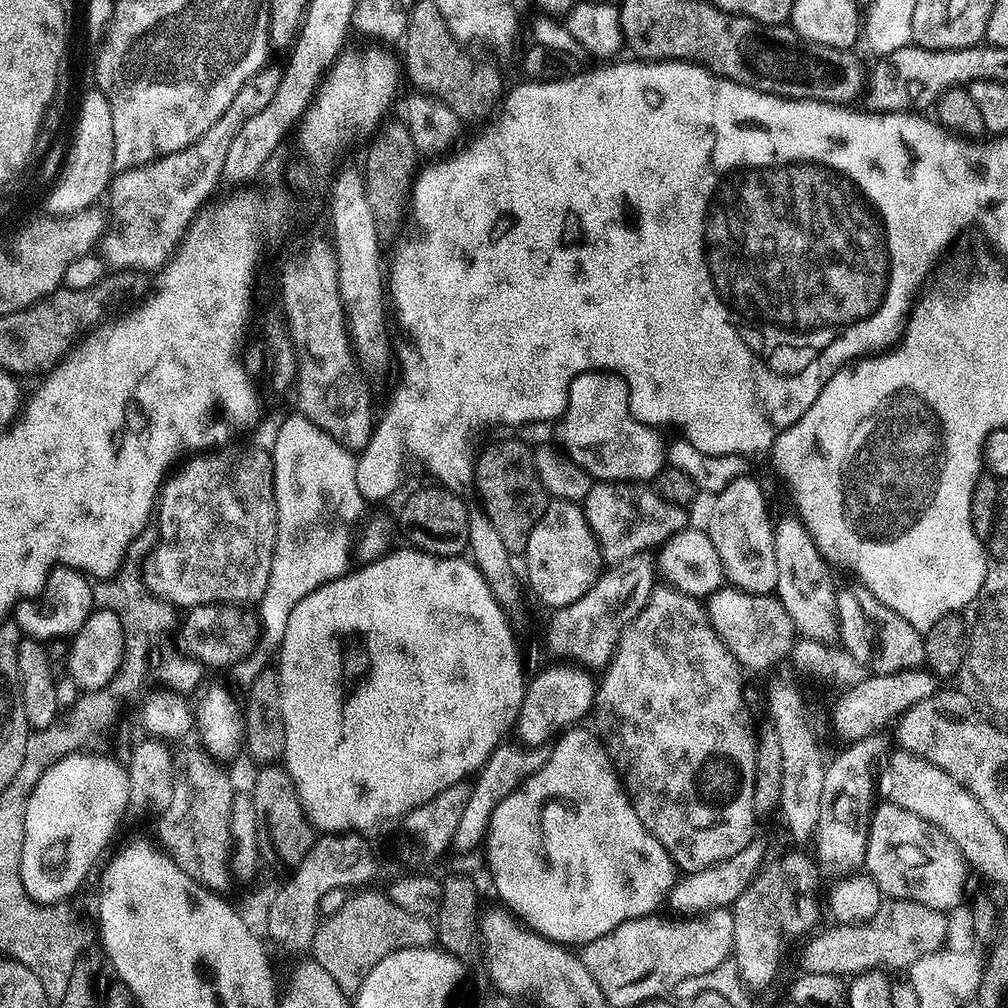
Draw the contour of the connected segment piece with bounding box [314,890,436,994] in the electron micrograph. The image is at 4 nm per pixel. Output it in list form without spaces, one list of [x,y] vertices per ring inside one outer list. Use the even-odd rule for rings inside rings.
[[[360,890],[349,895],[348,901],[336,914],[321,919],[314,945],[316,960],[320,963],[318,965],[319,971],[334,978],[334,982],[338,982],[340,989],[349,994],[354,994],[360,989],[366,974],[370,974],[370,970],[374,970],[374,966],[378,966],[378,962],[382,962],[382,958],[386,958],[398,950],[426,948],[436,940],[436,925],[433,921],[418,918],[418,914],[409,914],[406,910],[394,906],[394,902],[390,902],[390,898],[383,891],[364,891]]]

